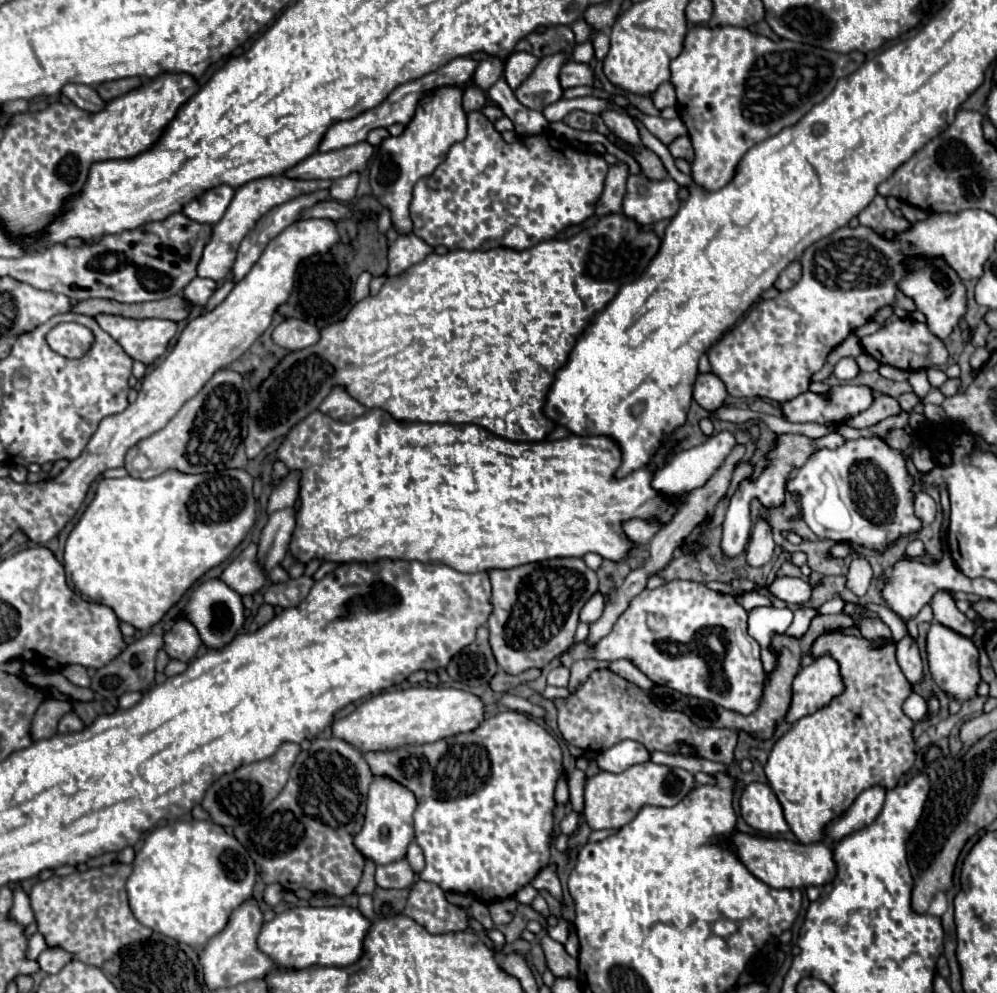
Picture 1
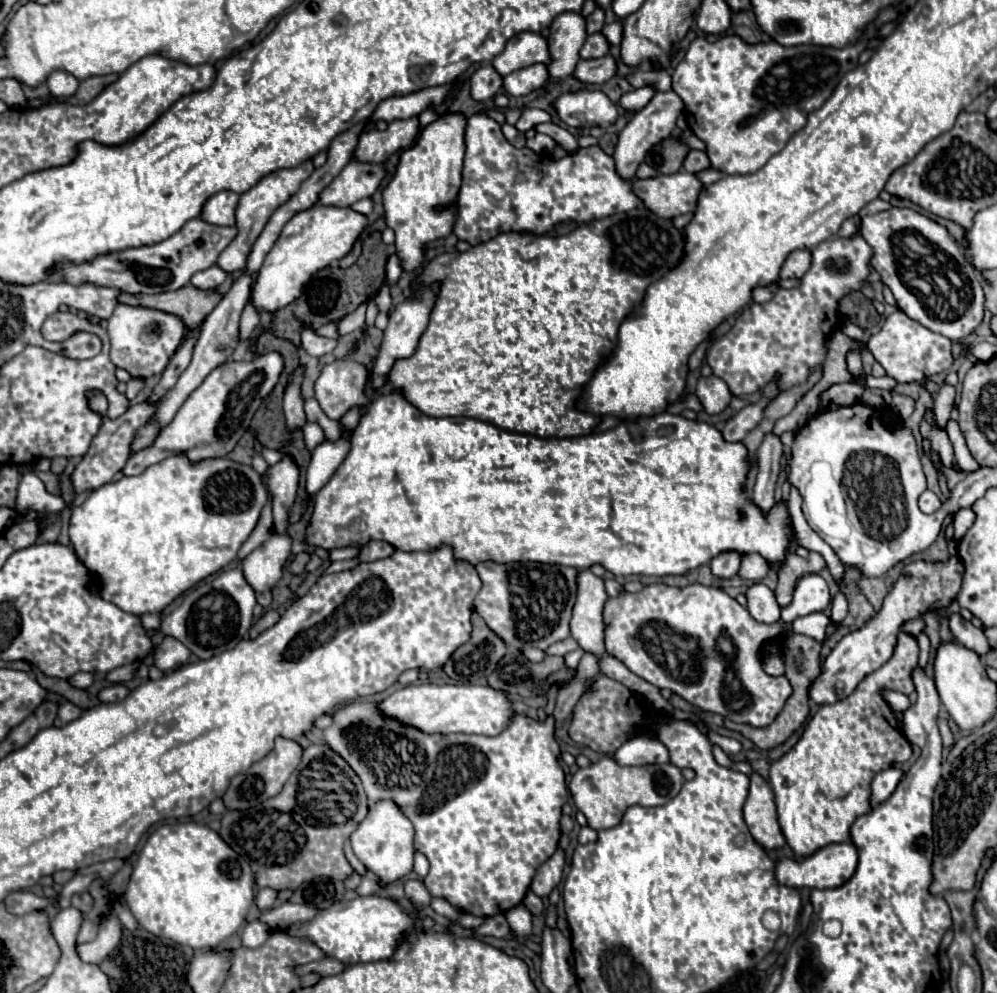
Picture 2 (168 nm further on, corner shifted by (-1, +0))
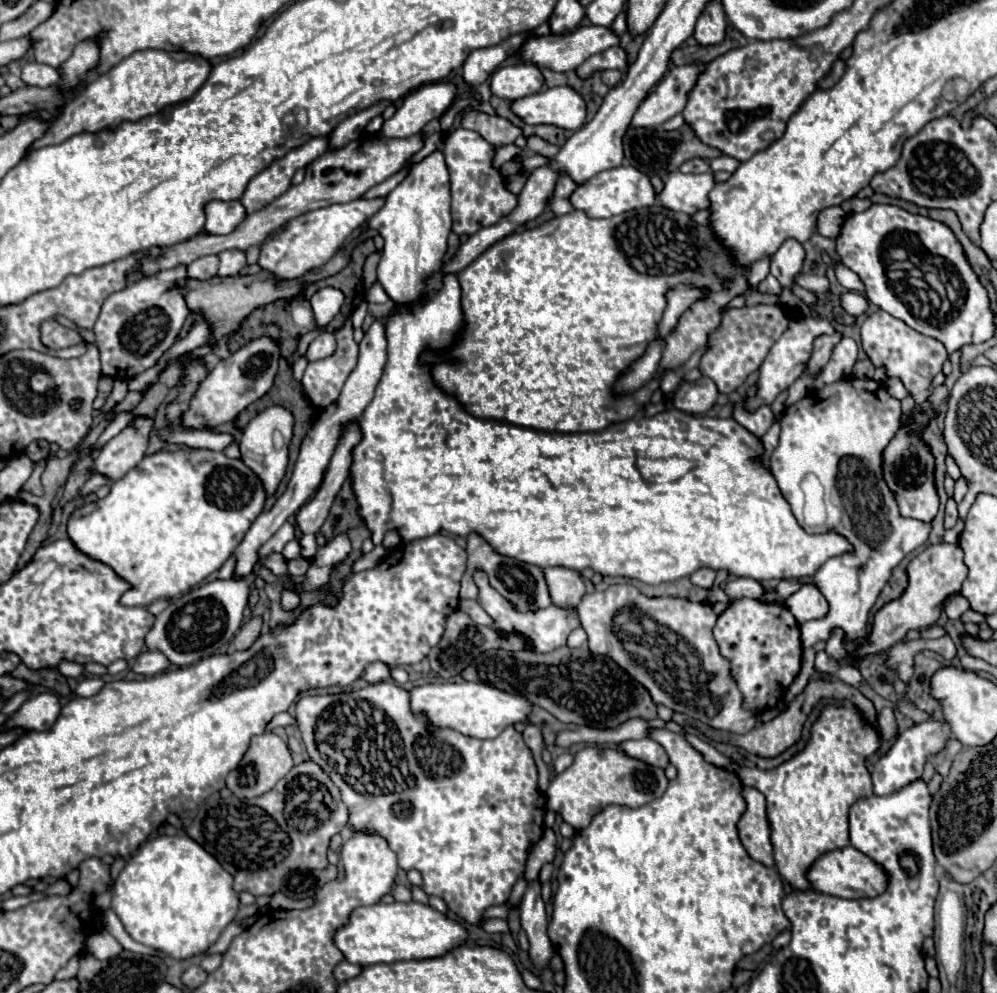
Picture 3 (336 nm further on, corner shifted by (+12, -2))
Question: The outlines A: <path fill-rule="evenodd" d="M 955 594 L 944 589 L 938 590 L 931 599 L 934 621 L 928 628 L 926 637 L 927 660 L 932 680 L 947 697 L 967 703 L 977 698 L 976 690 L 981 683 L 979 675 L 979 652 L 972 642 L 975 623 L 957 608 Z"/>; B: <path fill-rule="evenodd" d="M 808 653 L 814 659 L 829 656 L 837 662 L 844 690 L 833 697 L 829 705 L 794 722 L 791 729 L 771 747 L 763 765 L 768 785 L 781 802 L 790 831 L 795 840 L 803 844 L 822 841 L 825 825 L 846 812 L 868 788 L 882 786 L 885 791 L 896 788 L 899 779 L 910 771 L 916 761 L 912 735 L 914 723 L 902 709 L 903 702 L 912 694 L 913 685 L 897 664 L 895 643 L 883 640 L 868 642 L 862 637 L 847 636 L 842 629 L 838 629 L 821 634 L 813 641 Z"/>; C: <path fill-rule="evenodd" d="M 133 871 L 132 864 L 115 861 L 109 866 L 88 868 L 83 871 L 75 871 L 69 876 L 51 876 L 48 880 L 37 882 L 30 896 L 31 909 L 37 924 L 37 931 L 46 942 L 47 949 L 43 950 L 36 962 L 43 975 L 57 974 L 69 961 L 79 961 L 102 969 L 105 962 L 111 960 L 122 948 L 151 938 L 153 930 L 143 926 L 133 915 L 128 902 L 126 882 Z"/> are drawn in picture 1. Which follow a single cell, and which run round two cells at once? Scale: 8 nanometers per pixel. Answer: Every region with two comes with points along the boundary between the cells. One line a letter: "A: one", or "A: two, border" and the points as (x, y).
A: two, border (933, 621), (938, 621), (942, 625), (946, 625), (971, 639)
B: one
C: two, border (47, 949), (60, 947), (71, 955), (72, 960)

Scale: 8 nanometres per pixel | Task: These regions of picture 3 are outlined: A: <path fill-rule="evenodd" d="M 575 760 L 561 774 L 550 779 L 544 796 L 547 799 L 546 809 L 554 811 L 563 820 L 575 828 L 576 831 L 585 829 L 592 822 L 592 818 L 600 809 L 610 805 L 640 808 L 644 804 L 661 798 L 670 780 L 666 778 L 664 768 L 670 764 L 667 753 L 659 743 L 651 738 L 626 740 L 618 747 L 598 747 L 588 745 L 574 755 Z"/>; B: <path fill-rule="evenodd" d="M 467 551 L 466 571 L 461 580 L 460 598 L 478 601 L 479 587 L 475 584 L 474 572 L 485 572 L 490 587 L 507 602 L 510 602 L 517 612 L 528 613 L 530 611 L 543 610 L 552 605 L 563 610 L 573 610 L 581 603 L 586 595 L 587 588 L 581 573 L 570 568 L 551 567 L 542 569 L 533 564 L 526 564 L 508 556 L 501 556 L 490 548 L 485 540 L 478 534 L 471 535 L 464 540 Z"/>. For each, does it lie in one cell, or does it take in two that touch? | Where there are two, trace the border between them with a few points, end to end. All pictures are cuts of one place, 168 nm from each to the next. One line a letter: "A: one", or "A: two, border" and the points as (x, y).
A: two, border (617, 749), (631, 757), (663, 769)
B: two, border (544, 569), (544, 578), (547, 581), (548, 593), (553, 604)

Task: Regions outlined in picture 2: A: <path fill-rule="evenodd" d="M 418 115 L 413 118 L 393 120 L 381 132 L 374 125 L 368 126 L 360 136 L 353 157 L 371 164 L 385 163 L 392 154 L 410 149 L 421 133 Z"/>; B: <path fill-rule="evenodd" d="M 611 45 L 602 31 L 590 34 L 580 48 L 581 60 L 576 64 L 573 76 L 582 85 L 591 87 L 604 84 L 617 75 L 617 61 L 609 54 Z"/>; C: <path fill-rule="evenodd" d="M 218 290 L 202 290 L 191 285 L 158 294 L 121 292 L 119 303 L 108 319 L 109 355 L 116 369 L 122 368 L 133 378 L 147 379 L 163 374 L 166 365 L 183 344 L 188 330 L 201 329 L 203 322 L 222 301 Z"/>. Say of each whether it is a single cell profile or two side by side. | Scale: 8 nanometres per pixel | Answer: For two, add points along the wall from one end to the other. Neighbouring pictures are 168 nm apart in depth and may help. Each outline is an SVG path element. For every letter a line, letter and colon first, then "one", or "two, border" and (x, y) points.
A: one
B: two, border (608, 53), (600, 57), (581, 59)
C: two, border (119, 303), (144, 305), (175, 313), (188, 329)

